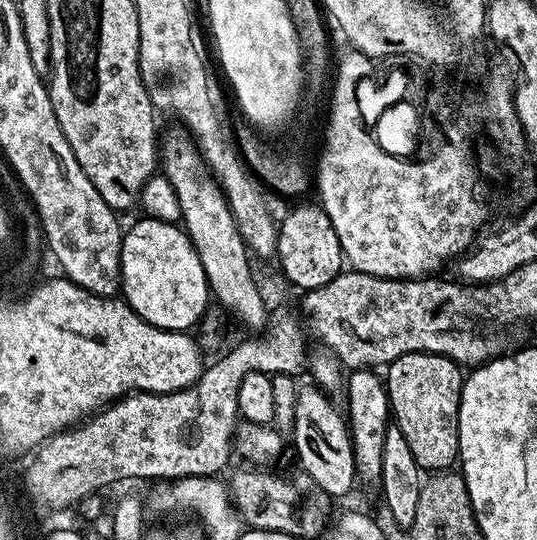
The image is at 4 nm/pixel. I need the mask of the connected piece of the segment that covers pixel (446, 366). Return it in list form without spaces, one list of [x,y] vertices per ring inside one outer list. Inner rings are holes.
[[[418,351],[397,357],[386,371],[393,423],[405,433],[417,465],[427,473],[448,470],[459,457],[459,402],[464,368],[444,355]]]

